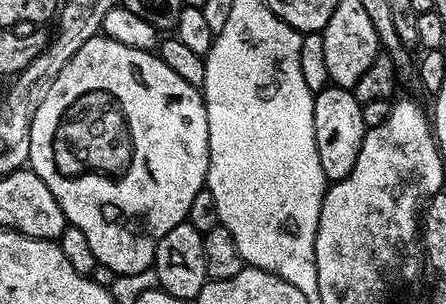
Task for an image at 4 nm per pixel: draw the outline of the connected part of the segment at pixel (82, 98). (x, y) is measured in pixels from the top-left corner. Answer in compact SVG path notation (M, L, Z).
M96 37L81 46L77 50L75 56L69 61L61 73L58 73L56 79L49 85L49 93L41 102L40 108L37 109L36 115L31 123L31 140L29 141L29 167L37 173L37 177L41 177L41 181L45 181L45 185L49 185L49 193L53 193L53 197L57 197L57 205L61 205L61 209L65 213L68 224L77 229L81 229L81 233L85 233L85 237L89 240L89 245L95 254L96 263L107 265L113 269L117 275L125 273L141 273L145 268L152 266L155 261L155 250L157 249L157 241L161 241L161 237L165 237L165 233L169 233L169 229L173 229L173 225L184 222L189 213L189 205L193 205L193 197L197 197L197 193L204 190L207 182L207 170L209 169L209 121L207 120L207 107L203 104L203 97L200 88L191 87L189 81L181 81L181 77L177 77L177 73L173 73L173 69L169 69L169 65L165 65L159 60L158 54L142 51L141 49L133 49L129 45L121 45L121 41L113 41L106 37Z

